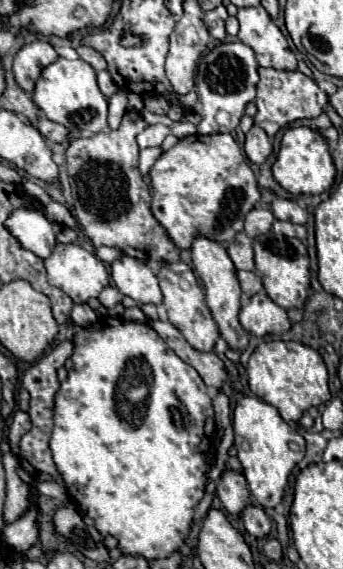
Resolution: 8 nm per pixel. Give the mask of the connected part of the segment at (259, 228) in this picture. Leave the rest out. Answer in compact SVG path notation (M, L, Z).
M252 208L248 214L246 214L246 220L244 220L244 232L250 236L250 238L256 238L260 234L266 234L270 230L274 222L274 214L266 208Z

